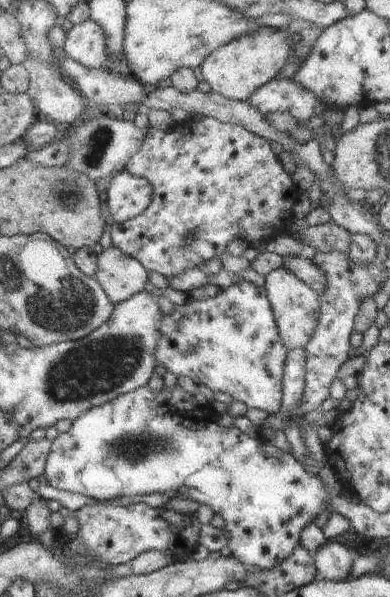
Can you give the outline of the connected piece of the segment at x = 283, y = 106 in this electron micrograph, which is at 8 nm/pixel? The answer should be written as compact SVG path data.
M277 77L255 91L253 99L248 101L261 113L291 113L301 123L309 123L313 116L325 109L321 99L309 91L309 87L303 87L295 79Z

